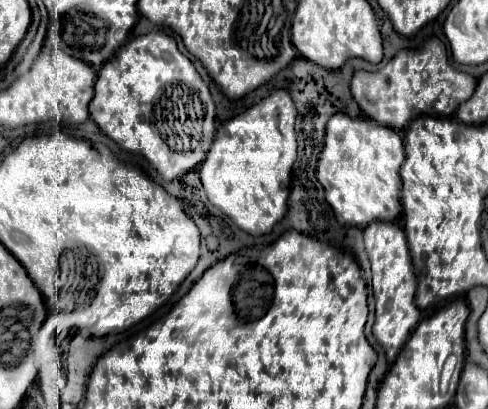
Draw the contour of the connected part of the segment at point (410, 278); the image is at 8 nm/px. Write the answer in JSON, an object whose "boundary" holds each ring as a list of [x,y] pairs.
{"boundary":[[[375,220],[365,228],[365,250],[373,270],[373,296],[377,302],[377,316],[373,324],[373,334],[377,342],[383,346],[389,362],[395,360],[401,346],[407,342],[409,334],[417,326],[421,312],[415,306],[415,272],[405,240],[405,232],[395,222]]]}

